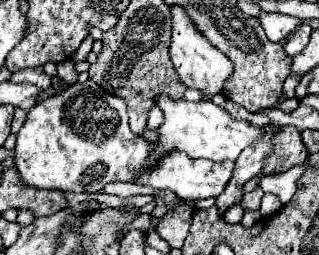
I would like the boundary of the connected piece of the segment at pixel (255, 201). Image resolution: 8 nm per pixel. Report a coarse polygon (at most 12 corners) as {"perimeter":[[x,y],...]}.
{"perimeter":[[263,189],[243,195],[241,207],[255,211],[261,205]]}

